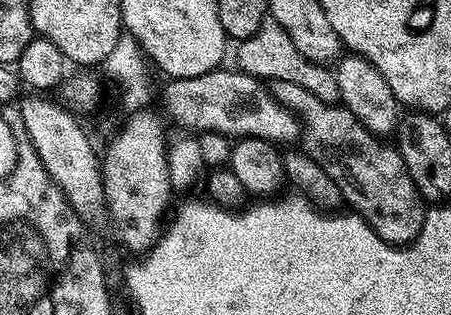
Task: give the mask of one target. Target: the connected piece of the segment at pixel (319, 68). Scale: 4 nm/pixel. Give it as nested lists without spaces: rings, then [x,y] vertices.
[[[267,20],[252,36],[241,39],[238,46],[237,69],[243,74],[250,74],[259,80],[292,80],[300,84],[300,88],[308,88],[316,100],[324,100],[326,106],[337,106],[342,101],[340,84],[336,80],[334,70],[329,65],[305,59],[299,49],[292,44],[288,32],[282,30],[281,24]]]

